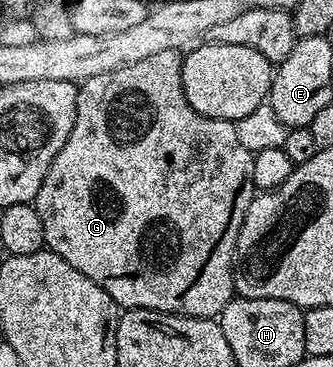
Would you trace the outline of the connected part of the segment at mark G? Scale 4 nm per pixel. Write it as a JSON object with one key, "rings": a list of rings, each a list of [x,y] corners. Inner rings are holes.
{"rings":[[[177,49],[160,51],[156,55],[148,55],[148,59],[140,59],[140,63],[128,63],[111,73],[96,75],[92,79],[81,82],[76,103],[76,123],[72,123],[72,131],[60,147],[56,159],[52,159],[52,167],[48,167],[48,175],[44,175],[44,183],[40,183],[40,191],[32,202],[40,215],[43,224],[45,248],[51,249],[60,259],[72,263],[76,271],[88,275],[123,310],[151,309],[161,313],[176,313],[179,317],[217,318],[224,311],[229,301],[234,300],[234,248],[240,227],[244,223],[244,215],[255,199],[256,190],[252,179],[251,153],[237,134],[235,122],[221,121],[215,117],[200,115],[188,103],[182,86],[183,54]]]}

